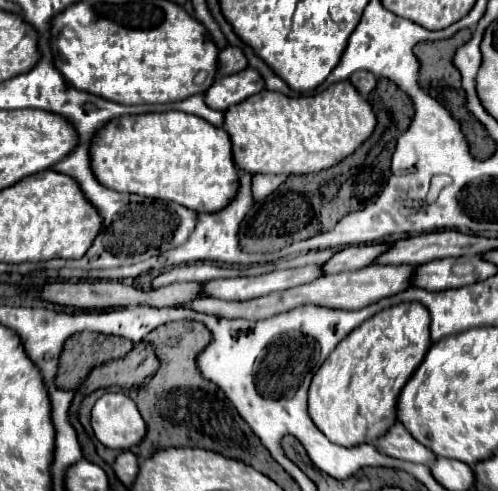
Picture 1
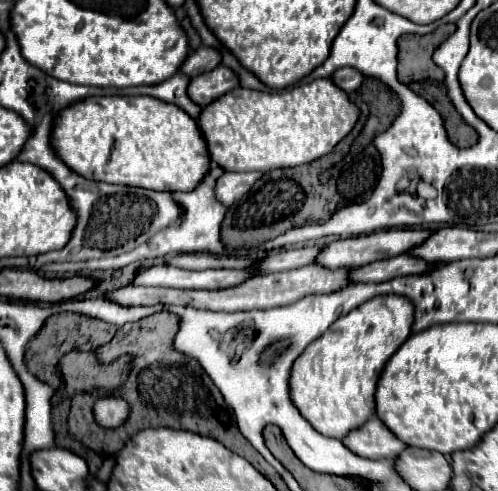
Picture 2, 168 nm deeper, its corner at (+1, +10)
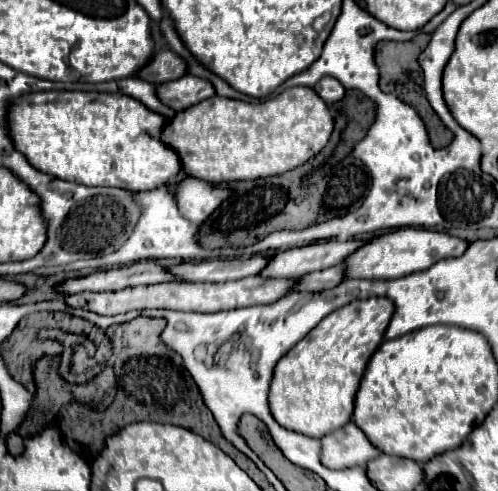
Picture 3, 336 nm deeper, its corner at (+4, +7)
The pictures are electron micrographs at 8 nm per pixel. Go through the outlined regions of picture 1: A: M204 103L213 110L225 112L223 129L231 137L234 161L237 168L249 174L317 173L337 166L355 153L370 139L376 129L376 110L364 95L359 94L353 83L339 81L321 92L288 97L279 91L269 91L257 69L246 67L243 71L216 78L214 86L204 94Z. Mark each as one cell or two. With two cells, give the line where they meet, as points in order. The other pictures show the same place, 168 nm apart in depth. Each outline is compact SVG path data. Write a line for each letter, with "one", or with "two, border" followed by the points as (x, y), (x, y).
A: two, border (265, 88), (232, 105), (225, 112)

